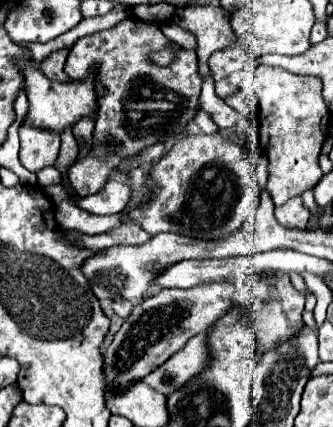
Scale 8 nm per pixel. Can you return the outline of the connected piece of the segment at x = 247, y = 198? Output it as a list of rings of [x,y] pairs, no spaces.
[[[220,132],[180,134],[168,154],[152,164],[152,182],[156,182],[152,202],[140,206],[140,210],[130,210],[126,216],[96,216],[80,210],[80,206],[72,206],[72,202],[60,202],[56,220],[62,228],[82,234],[104,234],[122,222],[136,222],[150,236],[174,232],[190,238],[224,238],[238,230],[246,220],[254,218],[258,208],[260,188],[254,160],[242,146],[230,142]]]

